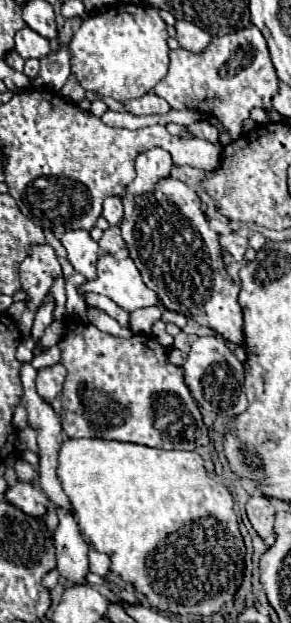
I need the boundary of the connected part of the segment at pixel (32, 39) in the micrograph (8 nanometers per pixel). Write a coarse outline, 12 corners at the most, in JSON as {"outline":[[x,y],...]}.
{"outline":[[30,28],[16,32],[16,52],[44,58],[50,42]]}

